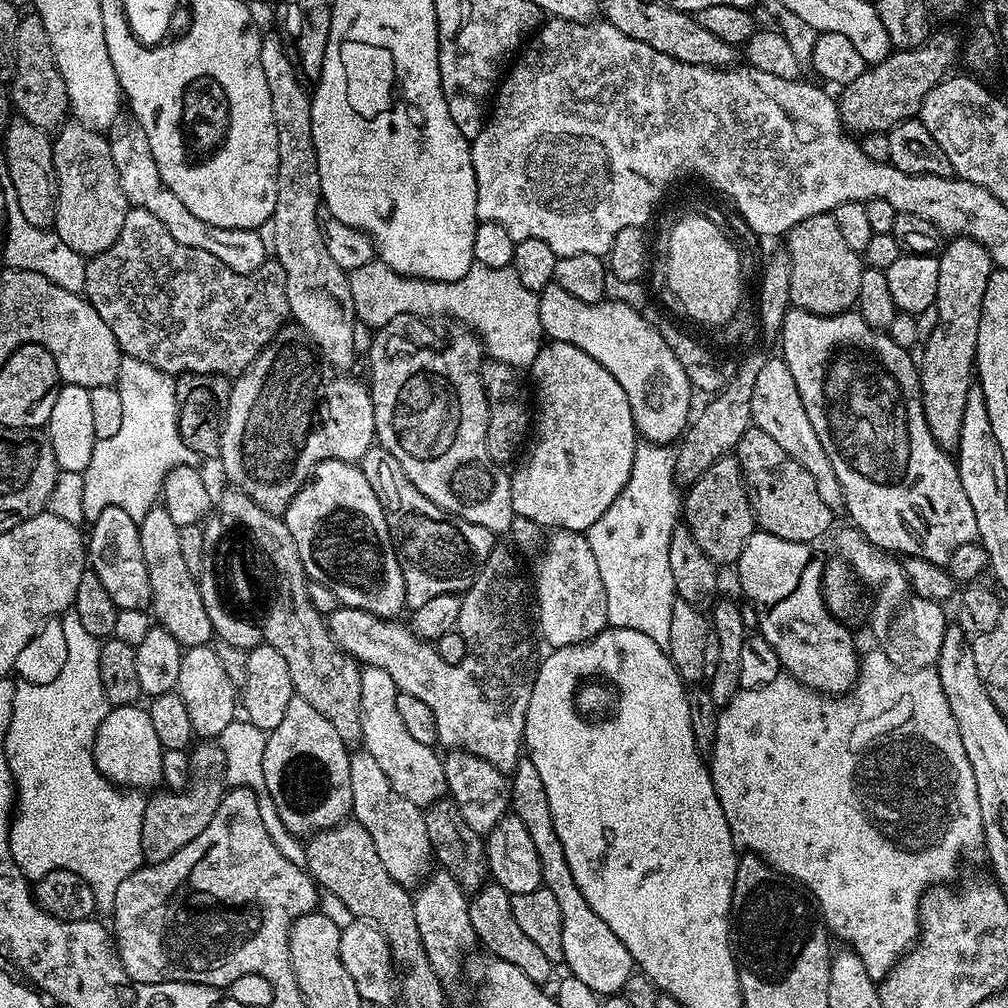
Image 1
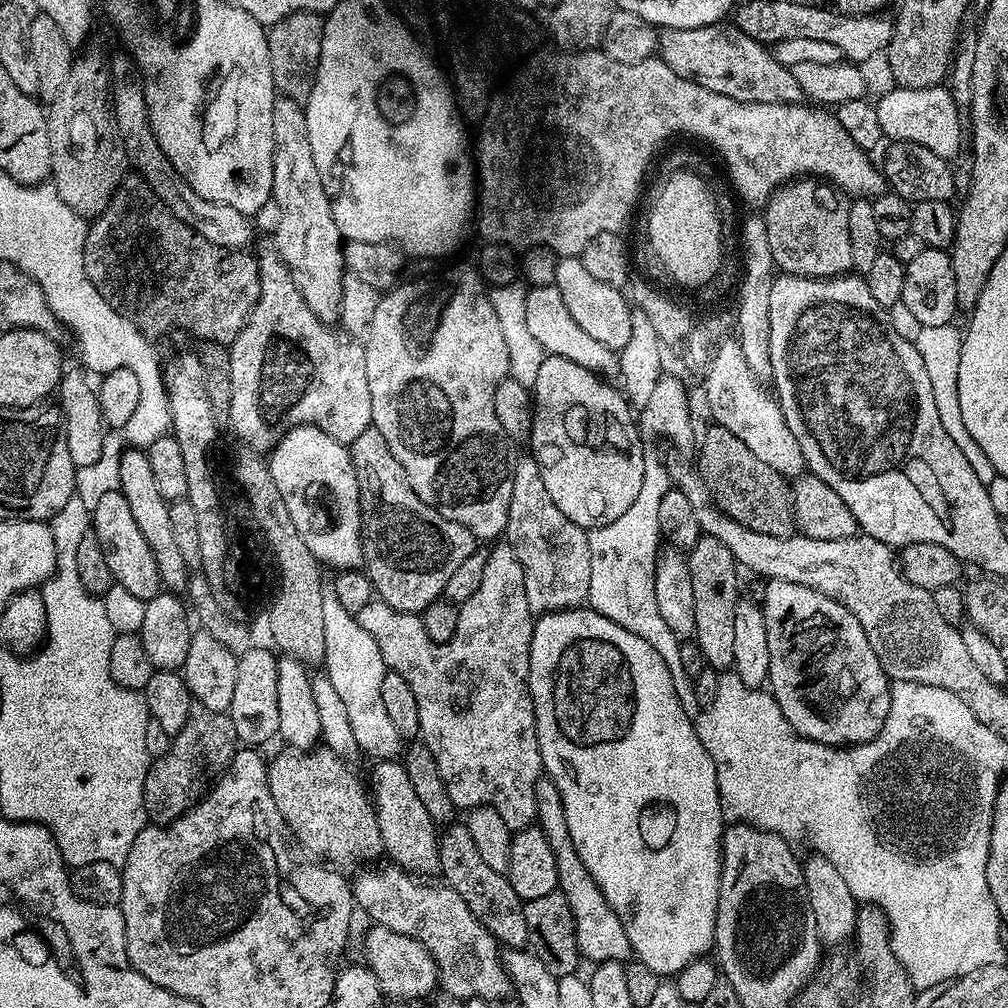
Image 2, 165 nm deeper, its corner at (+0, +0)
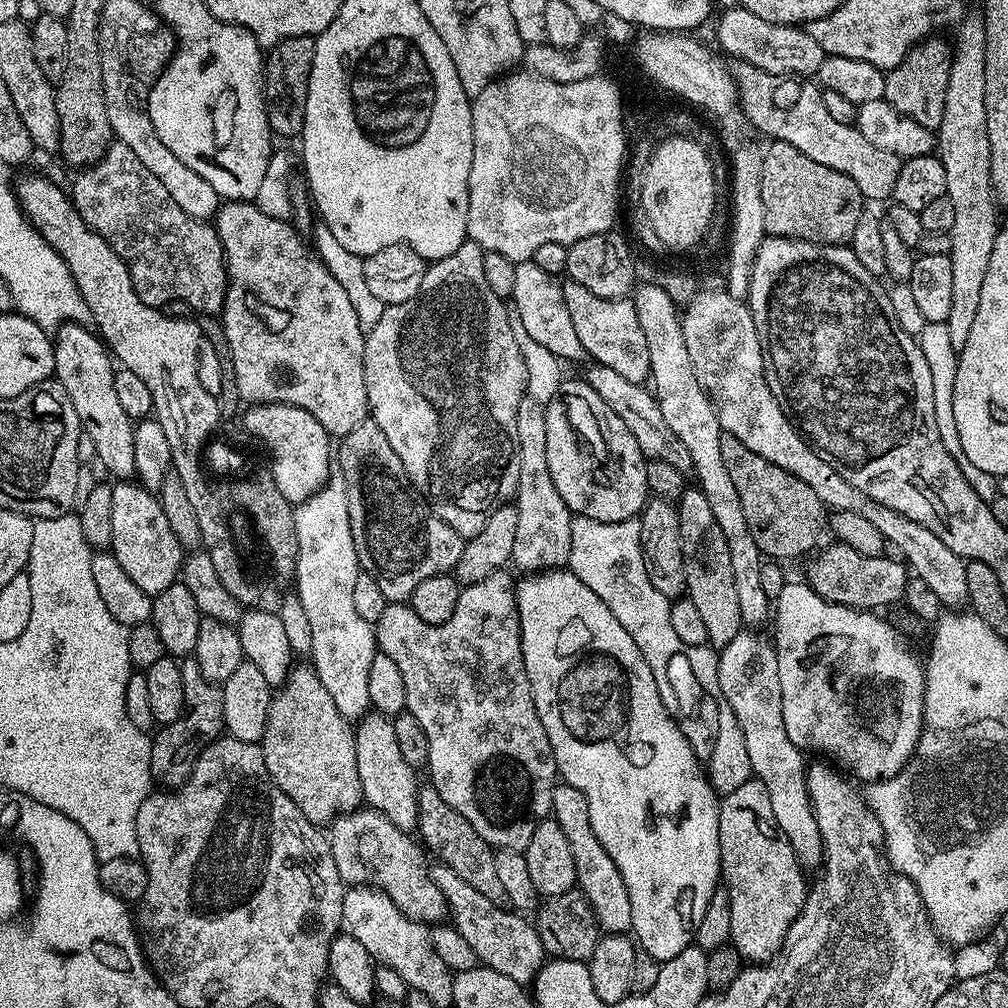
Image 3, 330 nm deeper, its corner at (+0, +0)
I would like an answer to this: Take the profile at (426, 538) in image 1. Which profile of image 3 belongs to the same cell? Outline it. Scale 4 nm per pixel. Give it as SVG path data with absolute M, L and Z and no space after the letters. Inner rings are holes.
M371 418L362 421L358 426L354 426L354 430L350 430L350 434L346 434L338 444L338 464L340 460L340 472L344 487L348 490L348 513L350 514L350 530L354 534L354 550L360 559L360 567L365 572L369 572L374 578L374 582L378 582L382 594L390 602L408 602L411 601L414 594L414 586L418 586L418 582L423 582L426 578L434 578L443 572L451 573L455 569L458 558L464 549L465 537L459 536L453 528L445 522L441 516L437 516L432 510L432 505L425 502L408 483L408 475L406 474L406 466L402 466L402 458L398 458L398 454L394 454L394 446L390 446L390 441L386 439L386 434L382 434L382 430L375 424Z

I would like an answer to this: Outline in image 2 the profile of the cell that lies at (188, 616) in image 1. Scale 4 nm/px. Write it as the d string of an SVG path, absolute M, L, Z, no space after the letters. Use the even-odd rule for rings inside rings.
M129 447L120 455L120 487L118 490L126 498L126 503L130 505L130 515L134 517L134 523L138 525L138 530L142 530L142 538L146 538L146 546L150 546L150 550L154 554L154 562L158 562L161 585L173 594L183 593L188 587L190 569L186 566L182 553L174 542L174 533L170 527L169 501L164 500L162 494L158 494L158 486L154 482L154 474L150 470L150 458L147 451Z

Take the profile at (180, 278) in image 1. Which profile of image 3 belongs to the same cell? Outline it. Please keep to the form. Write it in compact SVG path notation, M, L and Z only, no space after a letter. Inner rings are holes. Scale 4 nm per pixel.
M113 142L102 154L97 164L89 164L87 168L75 173L76 181L70 187L72 205L92 228L106 238L110 247L126 262L130 270L130 278L134 282L134 290L142 302L152 308L163 309L171 300L181 300L189 304L196 314L215 317L223 313L224 299L228 290L228 266L224 262L224 247L218 238L215 227L211 223L195 220L166 191L166 186L142 166L142 161L130 151L130 146Z

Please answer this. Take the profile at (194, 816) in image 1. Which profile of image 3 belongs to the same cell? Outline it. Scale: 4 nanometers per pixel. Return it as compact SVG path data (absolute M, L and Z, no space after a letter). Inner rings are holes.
M195 658L181 663L182 694L184 712L174 722L163 725L151 737L150 770L153 781L165 789L181 788L190 778L192 764L200 757L200 751L211 742L219 740L224 727L224 689L219 684L211 684L198 668Z

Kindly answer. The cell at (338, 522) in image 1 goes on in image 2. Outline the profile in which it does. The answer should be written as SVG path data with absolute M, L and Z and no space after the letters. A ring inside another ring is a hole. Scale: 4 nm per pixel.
M304 424L301 428L287 432L278 441L276 447L271 449L266 463L274 478L274 486L278 486L282 493L282 502L286 502L286 510L290 510L290 522L294 522L294 530L302 534L302 542L306 542L310 554L314 554L321 565L328 567L329 564L332 570L359 569L364 563L360 541L360 491L351 451L330 438L330 434Z

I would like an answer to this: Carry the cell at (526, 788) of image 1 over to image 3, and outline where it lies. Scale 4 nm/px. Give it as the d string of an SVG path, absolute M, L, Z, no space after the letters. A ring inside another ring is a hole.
M563 782L557 783L552 790L550 816L566 833L570 854L574 858L576 888L590 902L601 929L608 934L631 933L630 894L626 894L626 882L622 882L622 874L618 866L614 866L614 858L606 854L606 846L598 842L598 834L594 834L594 826L590 826L590 810L586 806L584 792Z

